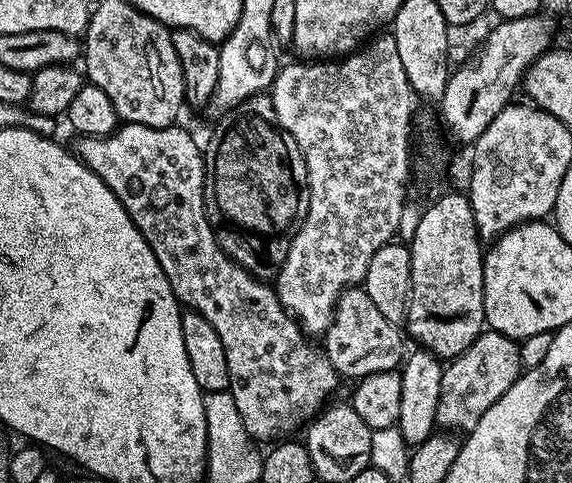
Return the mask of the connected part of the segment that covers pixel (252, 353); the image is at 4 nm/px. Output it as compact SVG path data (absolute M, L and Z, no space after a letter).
M128 122L119 125L117 130L104 136L88 136L83 134L75 137L72 143L72 149L77 154L85 166L92 168L92 172L96 172L96 176L100 176L100 180L104 180L104 184L108 184L108 188L112 188L112 192L116 196L116 200L120 200L120 204L124 204L124 208L128 212L128 216L132 216L132 220L136 224L138 231L144 236L144 240L148 240L148 244L152 248L152 252L156 256L156 260L160 260L160 268L164 268L164 276L168 276L168 284L172 284L172 292L177 296L179 303L187 310L195 310L200 312L200 316L204 316L204 320L208 320L208 324L212 324L212 328L216 328L216 333L220 335L220 344L224 344L224 356L228 356L228 372L230 373L230 395L232 400L236 400L236 409L240 411L240 420L244 420L244 428L249 432L251 439L258 438L274 438L273 440L282 440L297 428L301 422L309 423L331 401L330 390L334 390L340 383L340 376L335 372L334 365L328 360L328 356L321 350L313 350L310 347L311 339L302 333L302 327L294 321L294 317L286 313L286 309L280 304L277 289L273 285L267 284L263 279L254 277L244 268L240 268L240 264L236 264L229 254L225 254L220 248L220 244L214 235L214 229L210 227L210 222L206 219L206 164L204 161L204 150L194 143L194 138L186 130L181 130L181 125L175 124L165 126L164 128L152 128L144 124L136 124Z

